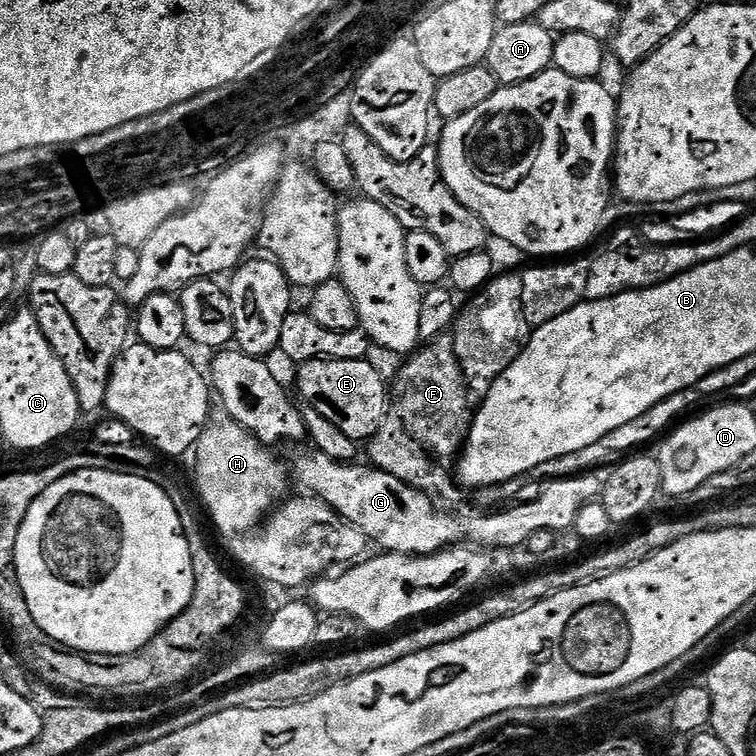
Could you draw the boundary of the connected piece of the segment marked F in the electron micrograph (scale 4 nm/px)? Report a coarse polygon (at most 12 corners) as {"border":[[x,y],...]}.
{"border":[[451,339],[407,357],[394,412],[441,461],[473,409]]}

